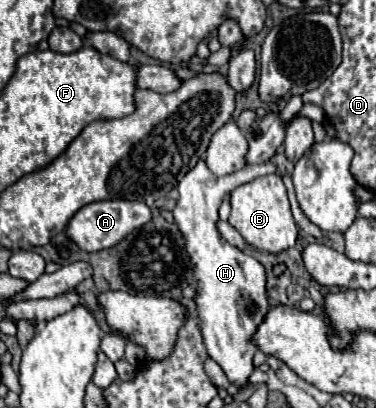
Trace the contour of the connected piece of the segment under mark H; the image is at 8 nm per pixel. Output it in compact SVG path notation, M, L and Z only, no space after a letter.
M200 160L180 180L180 184L178 184L180 198L178 198L178 204L176 204L174 212L172 212L174 214L174 222L176 222L178 230L182 232L186 252L190 254L190 268L192 268L192 274L194 274L194 280L196 280L196 298L194 298L194 302L196 302L196 308L198 308L200 332L202 332L202 340L204 340L208 358L212 358L216 364L220 364L220 368L226 372L228 380L236 382L240 388L248 384L248 376L254 370L252 356L254 356L254 352L258 348L254 346L252 338L254 338L258 326L262 324L262 318L266 318L266 314L270 310L270 302L268 302L268 296L266 296L266 270L264 270L264 266L254 256L244 254L242 250L238 250L236 246L228 244L222 238L222 234L218 230L218 208L220 208L222 200L234 188L238 188L240 184L246 184L246 182L258 178L258 176L272 174L272 172L276 172L274 162L264 162L260 166L246 166L238 174L228 174L224 178L218 178L218 176L210 174L206 162Z

